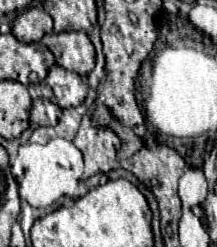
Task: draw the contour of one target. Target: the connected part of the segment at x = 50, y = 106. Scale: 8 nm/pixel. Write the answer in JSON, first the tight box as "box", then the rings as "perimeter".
{"box":[29,100,62,126],"perimeter":[[[49,100],[33,101],[29,120],[39,126],[56,126],[62,115],[62,109]]]}

